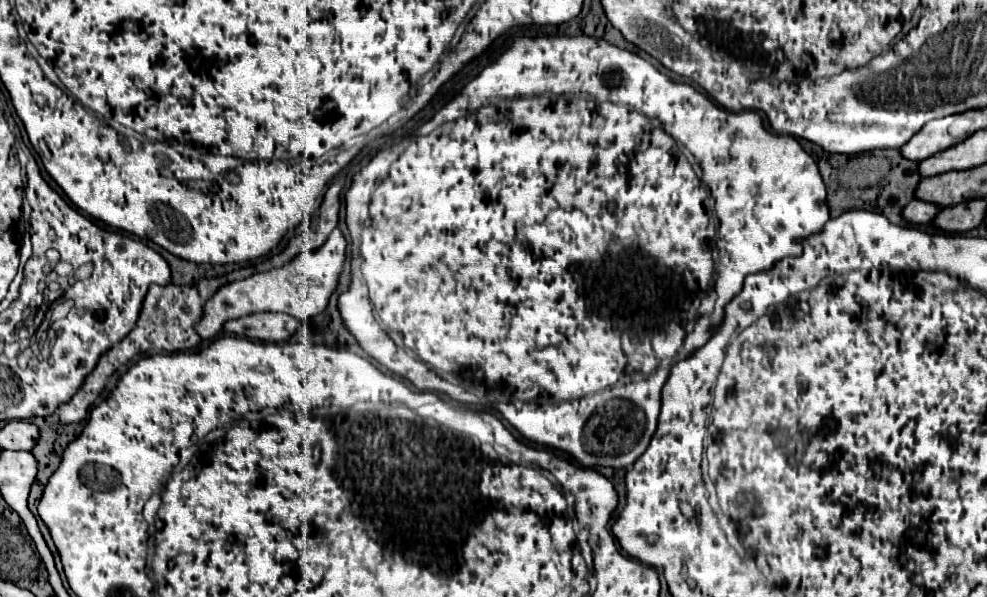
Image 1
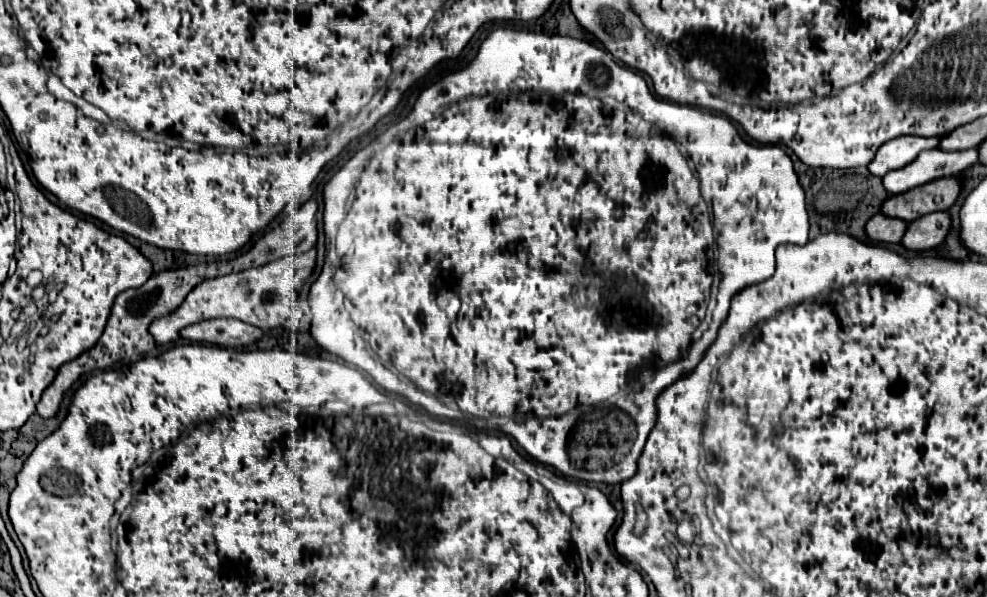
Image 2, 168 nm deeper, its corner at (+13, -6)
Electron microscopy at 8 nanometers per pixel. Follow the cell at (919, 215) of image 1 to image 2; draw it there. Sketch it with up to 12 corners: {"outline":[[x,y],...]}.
{"outline":[[875,214],[865,224],[879,244],[901,242],[907,224]]}

